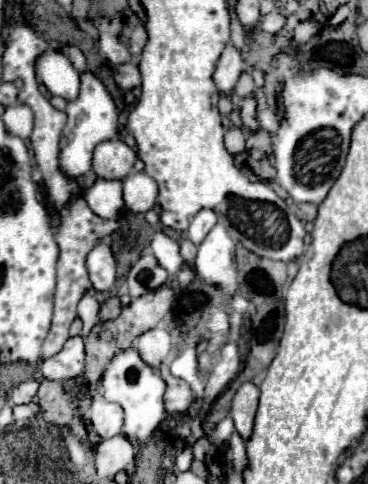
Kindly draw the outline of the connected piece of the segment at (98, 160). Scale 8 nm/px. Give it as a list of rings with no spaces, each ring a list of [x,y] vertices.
[[[109,139],[97,145],[93,153],[93,171],[103,179],[125,179],[133,171],[137,153],[121,139]]]

